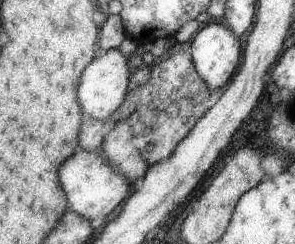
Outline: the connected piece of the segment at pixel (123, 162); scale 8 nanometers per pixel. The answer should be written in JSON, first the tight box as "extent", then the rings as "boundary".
{"extent":[102,117,150,184],"boundary":[[[125,117],[116,121],[114,126],[107,129],[102,150],[107,156],[107,163],[117,171],[126,175],[133,184],[145,175],[150,164],[142,151],[134,144],[134,131],[130,121]]]}

